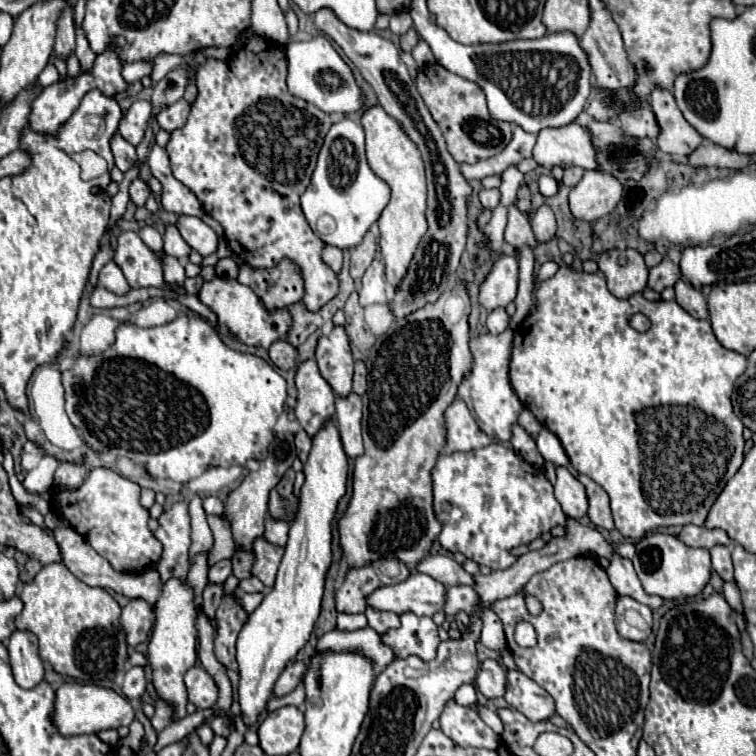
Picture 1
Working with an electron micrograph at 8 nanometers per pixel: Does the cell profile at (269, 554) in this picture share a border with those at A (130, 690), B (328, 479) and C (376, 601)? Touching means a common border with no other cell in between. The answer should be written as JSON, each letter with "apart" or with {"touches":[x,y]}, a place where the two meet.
{"A":"apart","B":{"touches":[277,569]},"C":"apart"}

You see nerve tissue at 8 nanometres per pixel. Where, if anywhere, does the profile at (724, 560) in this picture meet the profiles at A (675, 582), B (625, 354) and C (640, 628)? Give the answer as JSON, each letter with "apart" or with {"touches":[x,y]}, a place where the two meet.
{"A":{"touches":[710,560]},"B":"apart","C":"apart"}

